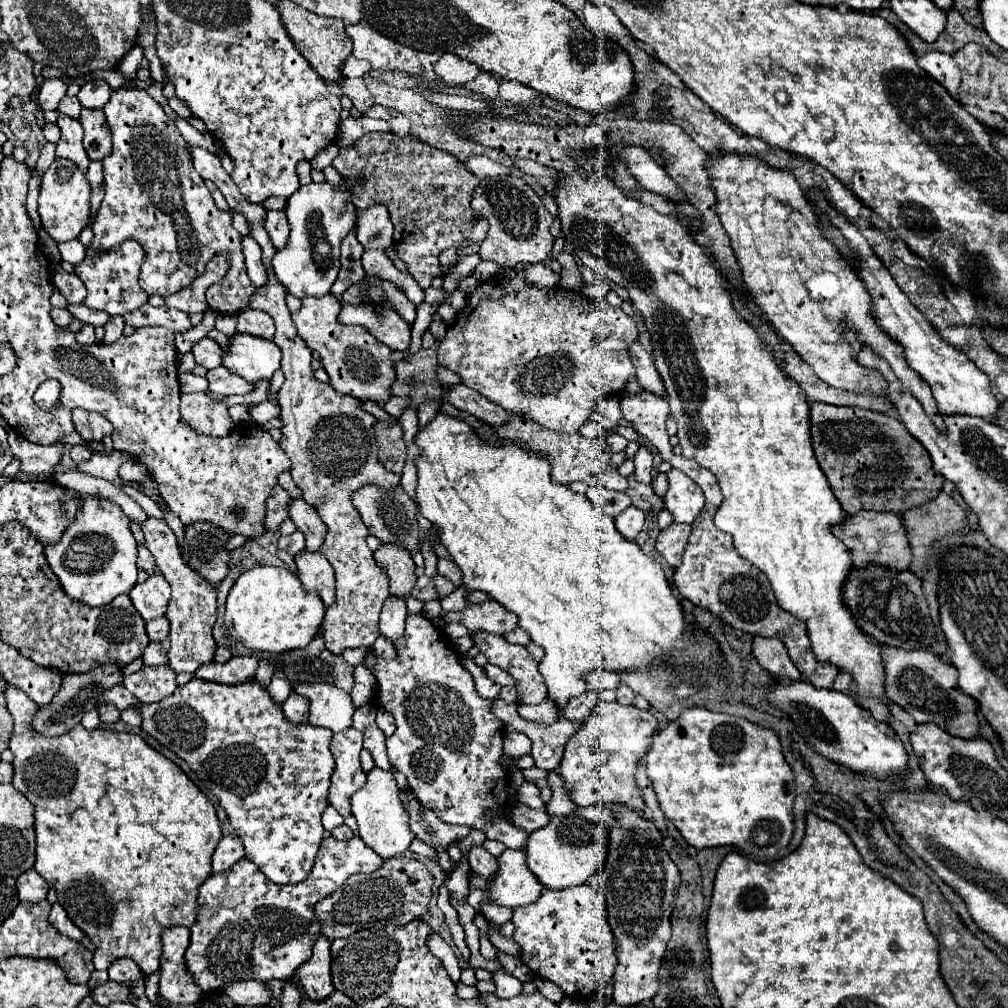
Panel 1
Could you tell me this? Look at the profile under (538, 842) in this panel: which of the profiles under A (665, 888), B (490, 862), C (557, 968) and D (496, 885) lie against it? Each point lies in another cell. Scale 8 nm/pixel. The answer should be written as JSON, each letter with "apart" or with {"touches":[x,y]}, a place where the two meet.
{"A":{"touches":[605,855]},"B":"apart","C":{"touches":[566,886]},"D":{"touches":[533,872]}}

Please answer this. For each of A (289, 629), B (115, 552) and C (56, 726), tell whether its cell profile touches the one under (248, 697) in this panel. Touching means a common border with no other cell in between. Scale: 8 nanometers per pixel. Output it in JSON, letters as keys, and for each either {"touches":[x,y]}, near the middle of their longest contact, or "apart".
{"A":"apart","B":"apart","C":{"touches":[108,688]}}

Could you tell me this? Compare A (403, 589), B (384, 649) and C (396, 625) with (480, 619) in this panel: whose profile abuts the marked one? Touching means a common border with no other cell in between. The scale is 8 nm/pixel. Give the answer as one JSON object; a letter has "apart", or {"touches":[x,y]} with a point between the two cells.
{"A":"apart","B":"apart","C":"apart"}

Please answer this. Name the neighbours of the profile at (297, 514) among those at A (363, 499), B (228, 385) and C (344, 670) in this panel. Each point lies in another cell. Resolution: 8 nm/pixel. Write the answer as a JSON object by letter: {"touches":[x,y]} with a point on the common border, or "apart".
{"A":"apart","B":"apart","C":"apart"}

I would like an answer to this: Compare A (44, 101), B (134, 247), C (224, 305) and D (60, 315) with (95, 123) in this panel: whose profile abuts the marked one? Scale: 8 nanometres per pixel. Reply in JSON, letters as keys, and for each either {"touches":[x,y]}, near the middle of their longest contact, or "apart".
{"A":"apart","B":"apart","C":{"touches":[110,134]},"D":"apart"}

